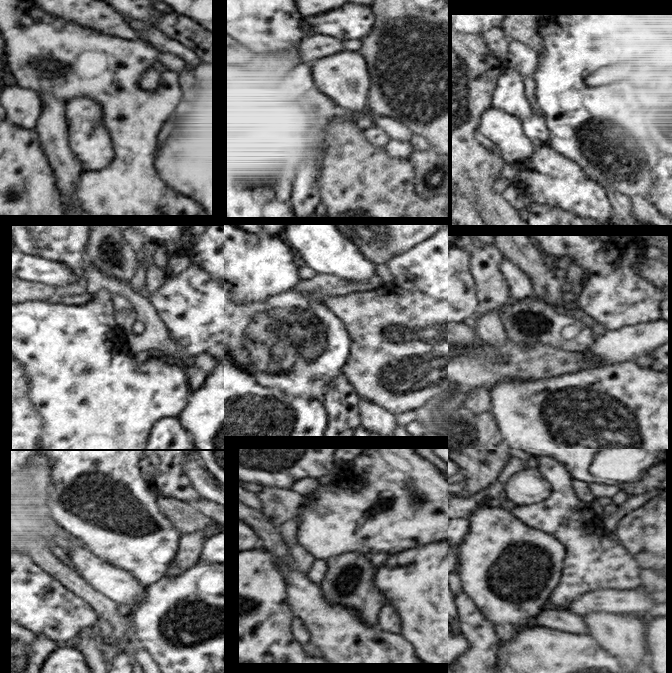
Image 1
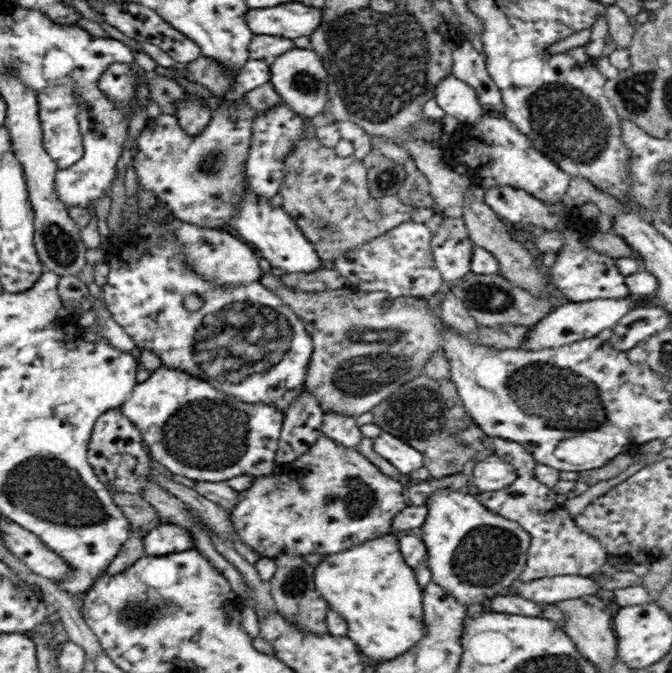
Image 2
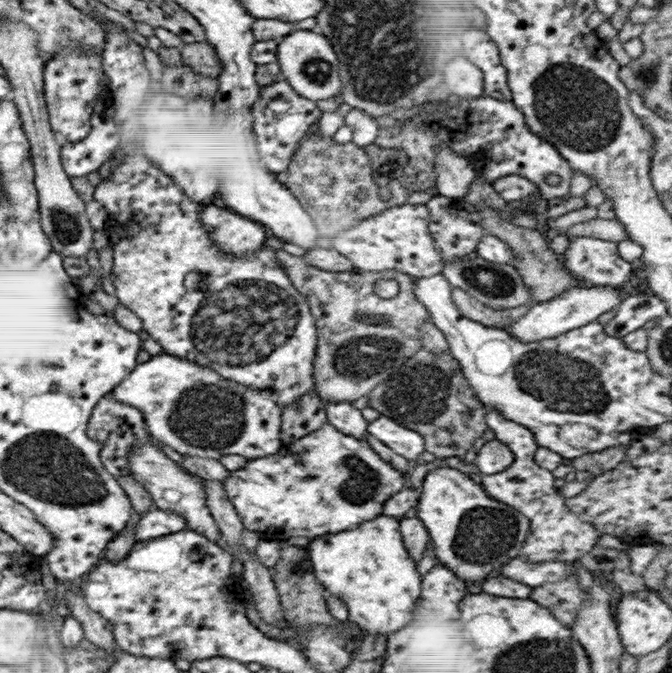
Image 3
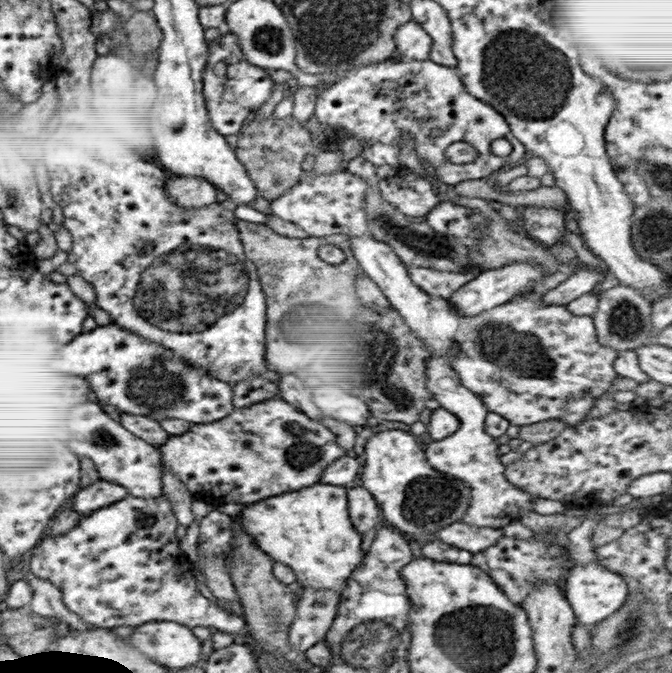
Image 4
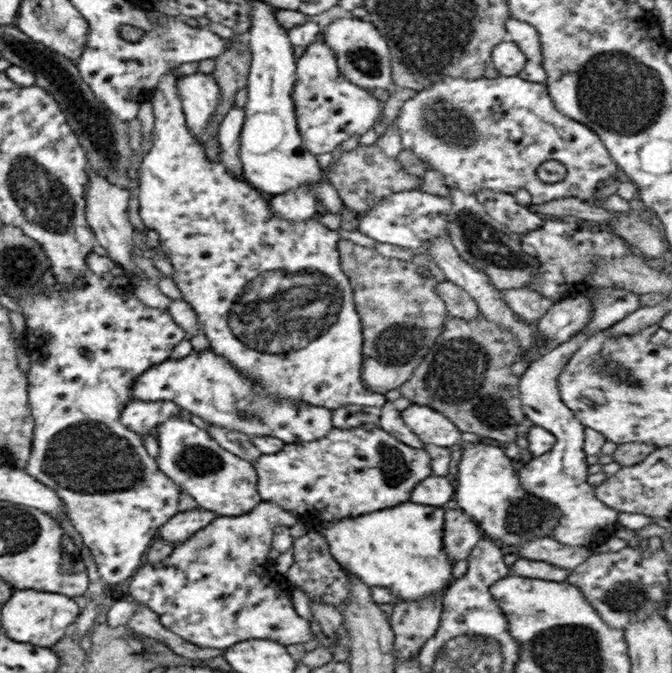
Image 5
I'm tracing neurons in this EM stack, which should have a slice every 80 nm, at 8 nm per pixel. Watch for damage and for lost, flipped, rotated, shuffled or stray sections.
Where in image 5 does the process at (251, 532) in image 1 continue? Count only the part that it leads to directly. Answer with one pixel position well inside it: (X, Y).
(181, 527)

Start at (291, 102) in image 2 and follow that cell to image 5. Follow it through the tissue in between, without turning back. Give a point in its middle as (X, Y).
(364, 58)

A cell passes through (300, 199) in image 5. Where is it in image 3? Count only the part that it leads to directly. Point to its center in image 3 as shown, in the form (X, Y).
(240, 236)

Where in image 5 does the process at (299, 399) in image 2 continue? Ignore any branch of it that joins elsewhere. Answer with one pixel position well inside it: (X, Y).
(350, 416)

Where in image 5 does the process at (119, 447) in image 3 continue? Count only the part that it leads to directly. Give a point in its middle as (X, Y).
(143, 416)

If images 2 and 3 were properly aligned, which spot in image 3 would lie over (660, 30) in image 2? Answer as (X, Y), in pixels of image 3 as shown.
(665, 16)

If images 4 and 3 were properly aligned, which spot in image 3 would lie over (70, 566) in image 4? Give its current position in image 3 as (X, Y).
(124, 599)

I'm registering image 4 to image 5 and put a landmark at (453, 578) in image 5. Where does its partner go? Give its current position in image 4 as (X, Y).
(357, 559)

